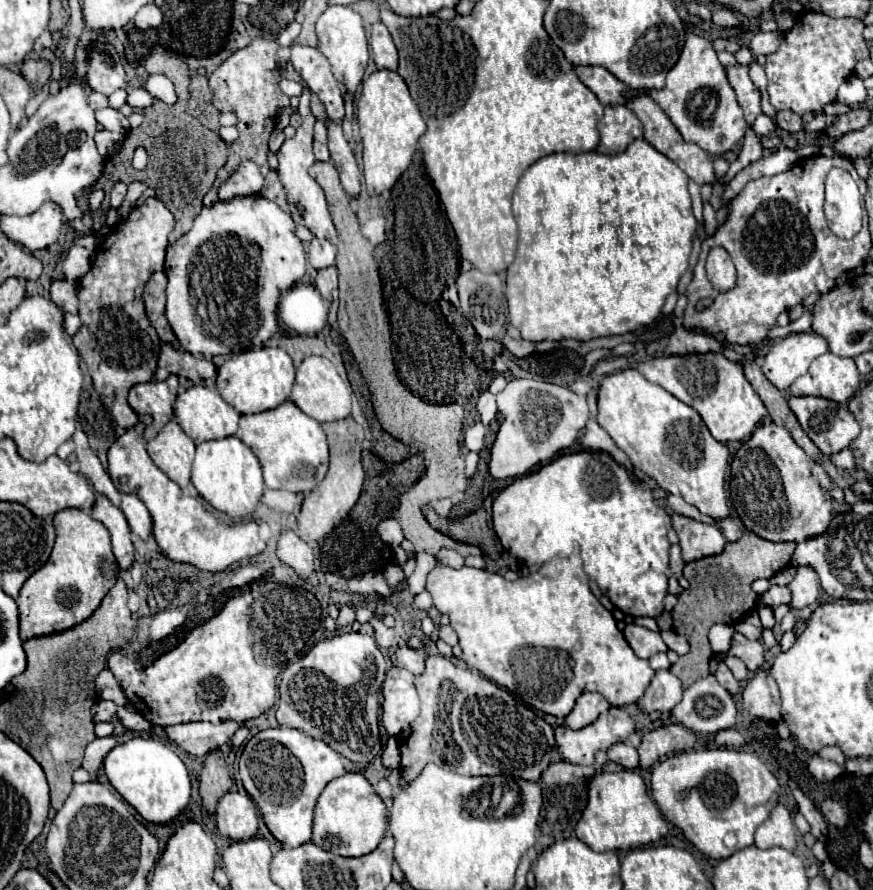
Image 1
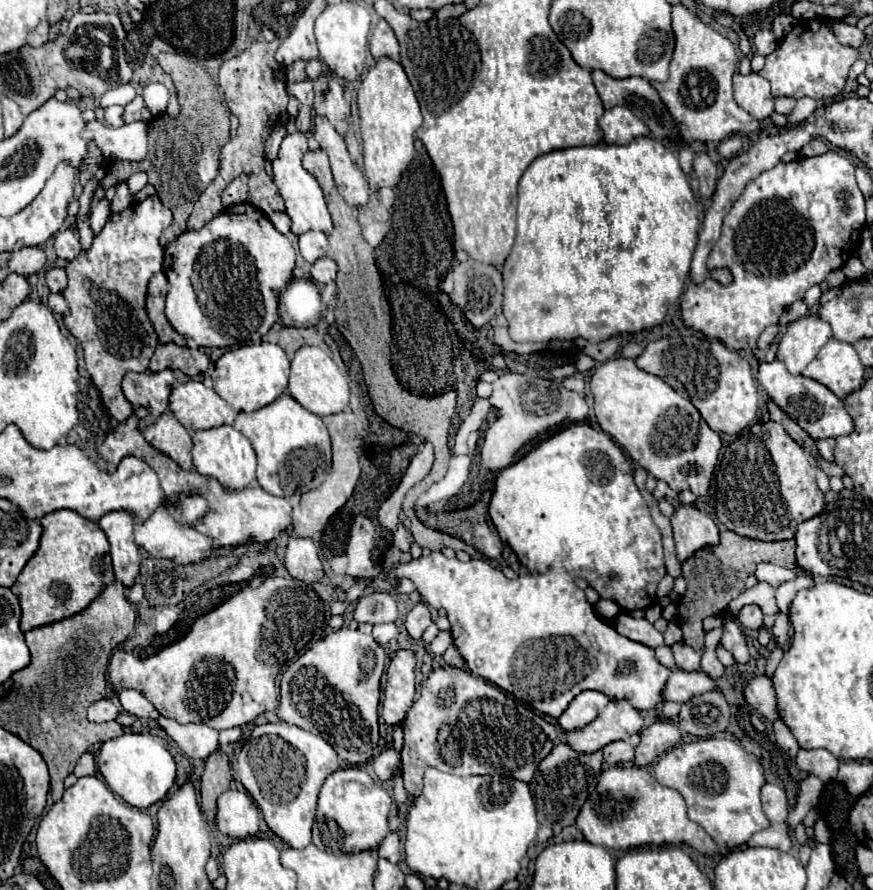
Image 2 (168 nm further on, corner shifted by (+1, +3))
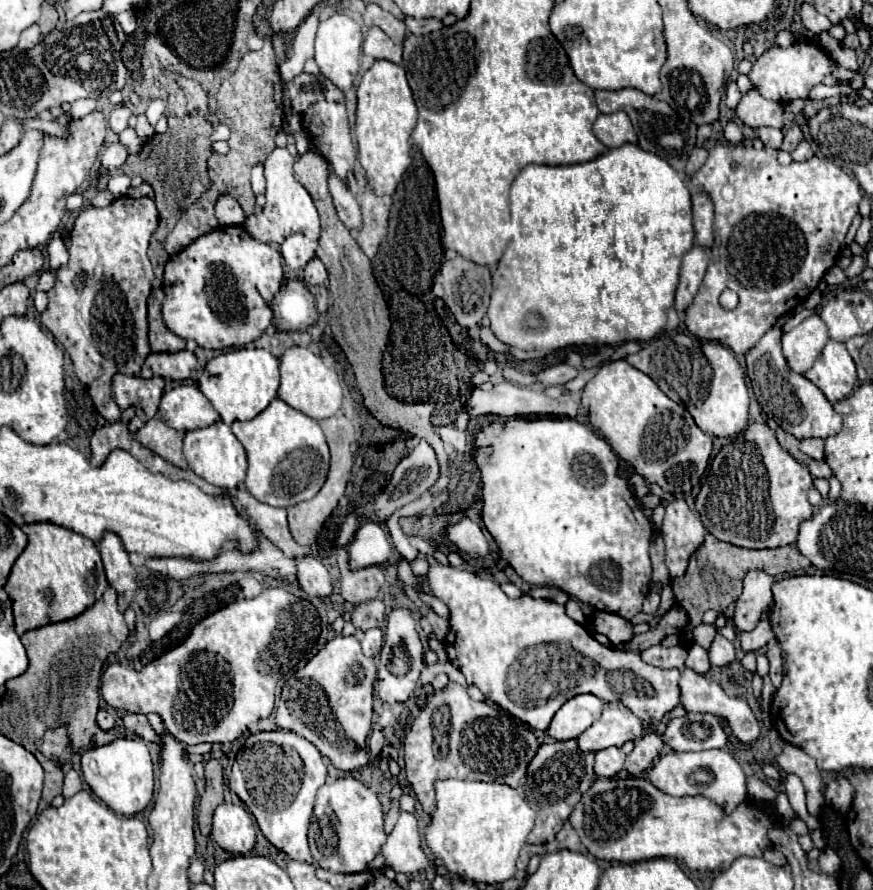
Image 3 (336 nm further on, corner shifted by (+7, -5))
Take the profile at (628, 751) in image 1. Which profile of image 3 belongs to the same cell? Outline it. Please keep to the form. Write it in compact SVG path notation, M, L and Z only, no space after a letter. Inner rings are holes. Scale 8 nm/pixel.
M611 746L599 750L595 756L595 774L599 778L615 778L623 768L623 762L625 762L625 754L619 748Z

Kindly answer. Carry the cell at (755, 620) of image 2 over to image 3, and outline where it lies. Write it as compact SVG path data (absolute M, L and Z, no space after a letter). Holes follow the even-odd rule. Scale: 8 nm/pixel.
M747 572L743 582L743 594L735 602L733 622L737 630L753 630L761 620L761 614L773 604L773 586L775 578L765 572Z

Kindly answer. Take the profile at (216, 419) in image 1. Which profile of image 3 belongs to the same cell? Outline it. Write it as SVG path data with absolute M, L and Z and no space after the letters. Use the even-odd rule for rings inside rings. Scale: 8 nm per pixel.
M175 386L167 390L159 404L159 416L175 430L187 432L205 428L219 420L219 414L197 386Z

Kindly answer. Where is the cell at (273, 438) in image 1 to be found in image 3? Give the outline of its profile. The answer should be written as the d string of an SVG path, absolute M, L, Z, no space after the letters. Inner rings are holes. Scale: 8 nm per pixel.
M275 398L261 416L247 422L233 422L231 428L249 458L245 488L259 502L289 508L313 498L325 484L329 472L329 448L317 420Z

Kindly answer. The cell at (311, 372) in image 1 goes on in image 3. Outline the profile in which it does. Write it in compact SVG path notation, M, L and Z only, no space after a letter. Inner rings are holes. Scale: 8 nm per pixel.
M291 346L281 356L281 386L277 390L277 396L291 408L311 416L313 420L323 420L335 416L341 408L343 388L337 372L333 368L327 368L319 356L315 356L307 348Z

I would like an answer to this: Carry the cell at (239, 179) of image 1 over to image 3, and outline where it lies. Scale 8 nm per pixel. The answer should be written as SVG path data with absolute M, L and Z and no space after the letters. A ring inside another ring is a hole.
M221 196L221 200L217 200L215 216L219 226L241 226L245 220L243 210L237 200L233 200L233 196Z

